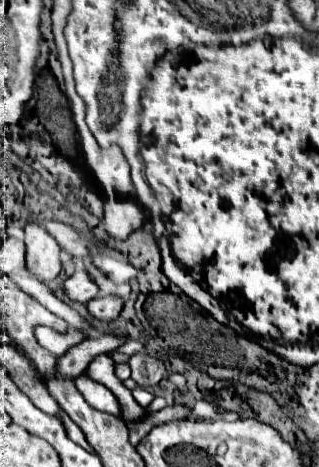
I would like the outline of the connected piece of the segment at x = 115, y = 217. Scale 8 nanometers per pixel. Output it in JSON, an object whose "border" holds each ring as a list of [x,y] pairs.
{"border":[[[115,197],[115,199],[105,201],[103,221],[105,221],[107,233],[111,233],[115,239],[125,239],[129,233],[143,227],[143,223],[147,221],[147,213],[133,199]]]}

